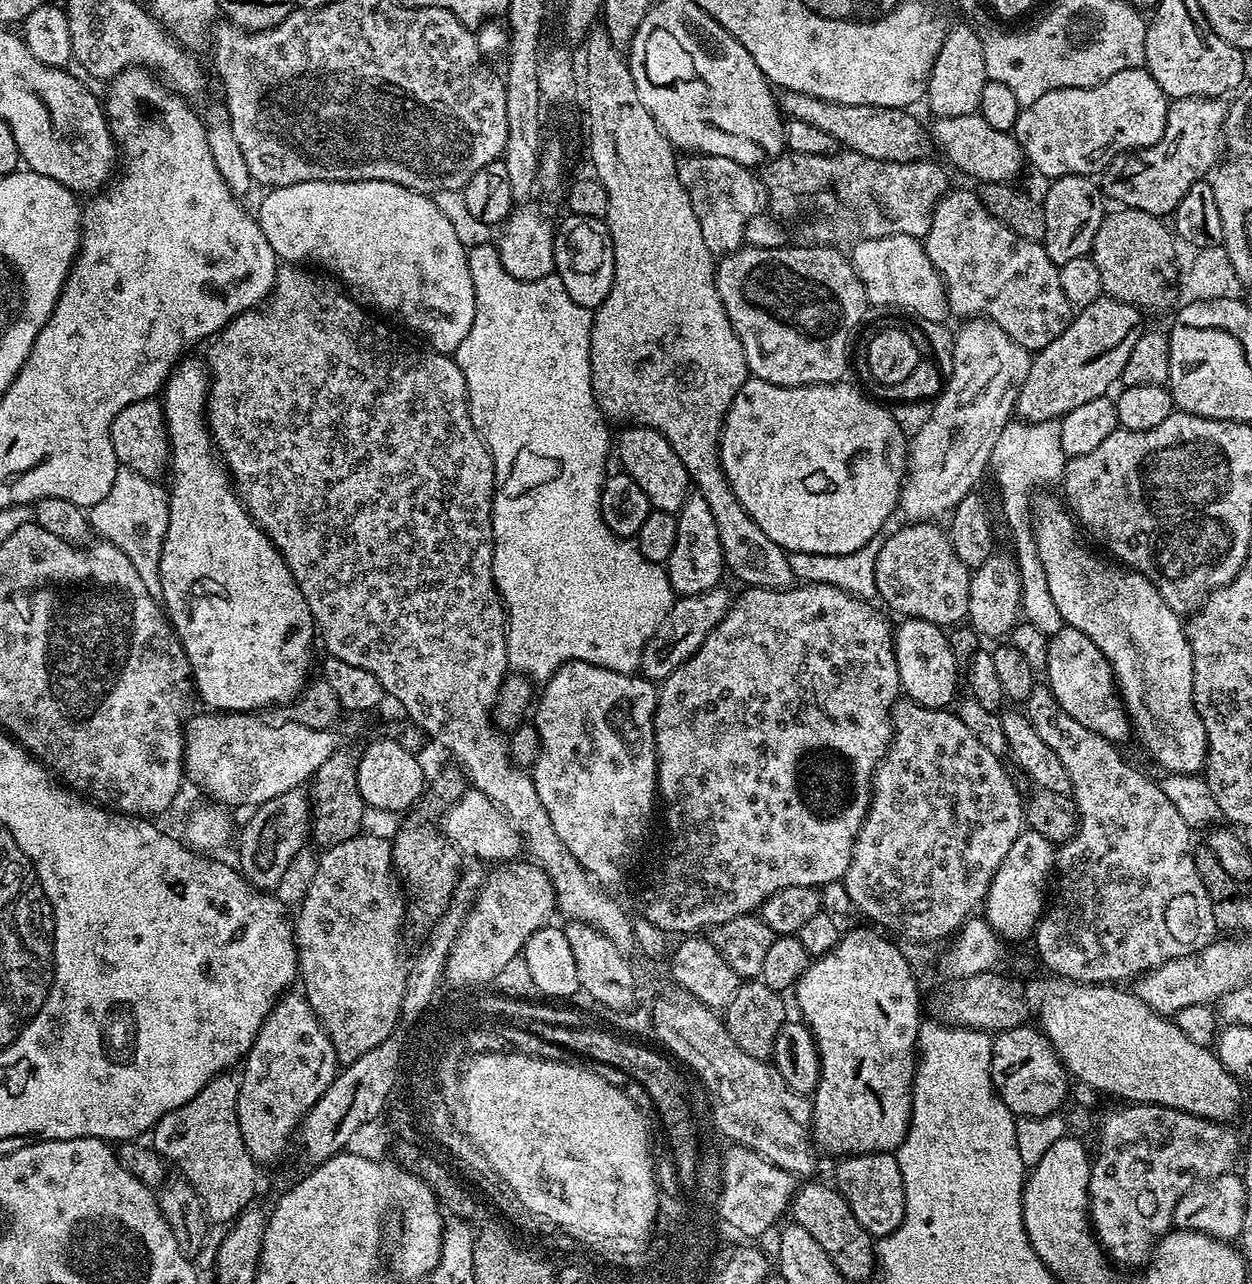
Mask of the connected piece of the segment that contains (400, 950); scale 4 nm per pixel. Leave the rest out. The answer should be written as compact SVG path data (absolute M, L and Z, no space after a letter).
M359 834L350 838L349 841L338 842L327 850L321 851L318 857L314 878L310 881L304 900L298 904L300 913L297 914L296 920L294 916L298 980L299 983L304 983L304 989L302 989L304 999L312 1007L316 1017L320 1019L320 1025L323 1026L324 1033L332 1039L337 1065L343 1066L362 1058L362 1054L366 1054L366 1050L374 1050L374 1046L378 1046L383 1040L387 1040L389 1035L397 1031L398 1025L401 1023L400 1007L406 990L406 974L409 966L409 961L404 960L404 940L400 937L400 927L406 924L406 896L396 875L396 869L392 867L391 839Z

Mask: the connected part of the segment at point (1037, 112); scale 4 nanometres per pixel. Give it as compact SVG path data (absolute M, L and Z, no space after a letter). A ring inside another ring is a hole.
M1147 67L1131 68L1130 70L1122 70L1118 74L1110 74L1110 78L1106 78L1106 82L1102 82L1098 86L1090 86L1089 88L1059 88L1058 90L1050 90L1050 94L1042 94L1042 98L1038 98L1038 102L1021 107L1019 116L1014 127L1014 135L1016 141L1020 143L1020 149L1024 152L1024 159L1029 165L1032 164L1047 178L1055 178L1058 176L1090 176L1095 177L1097 174L1103 173L1104 169L1112 163L1115 156L1126 152L1133 151L1137 148L1149 148L1154 142L1158 142L1158 138L1162 138L1164 127L1166 126L1166 114L1168 113L1169 97L1165 96L1162 86L1158 86L1158 82L1154 82L1154 78L1148 72Z

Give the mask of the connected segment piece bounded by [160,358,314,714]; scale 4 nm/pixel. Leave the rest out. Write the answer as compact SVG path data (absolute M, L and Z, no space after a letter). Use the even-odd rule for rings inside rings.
M184 358L177 363L172 372L168 375L162 389L162 415L164 426L168 437L170 449L170 477L172 476L172 488L170 484L170 495L168 497L168 509L170 510L170 522L166 530L166 538L162 546L162 558L160 569L162 570L162 601L166 609L166 615L172 625L173 632L184 645L184 652L192 667L192 679L195 691L209 704L209 709L220 714L229 712L255 713L256 708L264 708L267 704L284 704L296 699L296 696L309 679L308 663L312 660L312 636L314 640L314 621L310 614L310 606L306 606L306 598L302 598L302 590L298 590L298 582L294 582L294 574L286 566L282 554L270 542L268 535L252 521L252 515L244 509L244 503L236 495L232 477L228 475L228 469L224 467L219 455L213 454L214 445L212 433L208 431L206 423L206 405L208 402L209 375L206 371L206 364L203 359L188 360Z

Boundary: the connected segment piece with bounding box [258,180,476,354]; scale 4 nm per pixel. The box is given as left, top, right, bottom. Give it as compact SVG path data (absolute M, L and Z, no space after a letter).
M377 180L298 182L285 188L272 188L269 193L260 204L258 219L277 257L285 256L288 262L308 262L304 260L320 252L321 262L332 264L335 275L365 305L397 312L414 331L429 340L425 341L433 352L454 354L462 346L462 338L474 326L474 282L470 278L466 248L458 240L450 218L442 214L431 195Z

